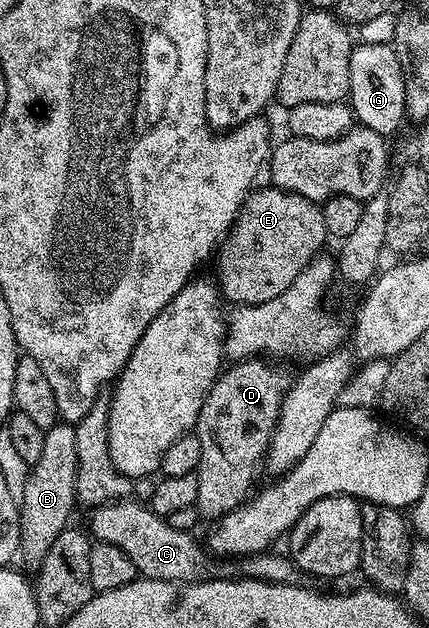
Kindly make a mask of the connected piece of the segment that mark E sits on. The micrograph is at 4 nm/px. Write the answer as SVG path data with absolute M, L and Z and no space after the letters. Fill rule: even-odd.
M259 186L247 195L246 201L234 221L234 226L221 240L216 251L216 259L218 255L218 275L216 274L218 290L229 302L231 299L231 304L234 305L244 307L260 305L266 301L272 301L274 297L280 297L296 281L296 277L300 277L300 273L304 273L304 269L323 254L322 242L328 239L322 207L319 204L299 195L293 195L291 191L281 191L276 186L265 186Z

